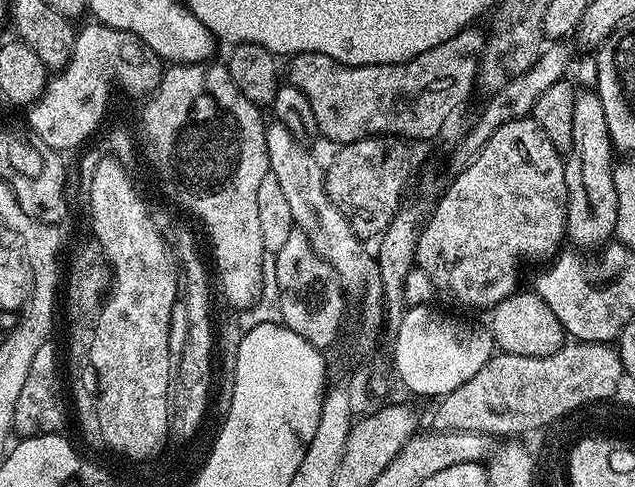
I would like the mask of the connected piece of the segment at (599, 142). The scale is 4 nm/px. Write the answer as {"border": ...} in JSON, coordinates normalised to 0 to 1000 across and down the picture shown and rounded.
{"border":[[[918,183],[906,191],[901,222],[901,304],[890,318],[891,351],[891,489],[906,507],[946,509],[969,487],[973,405],[967,376],[970,310],[961,296],[951,222],[940,191]]]}

